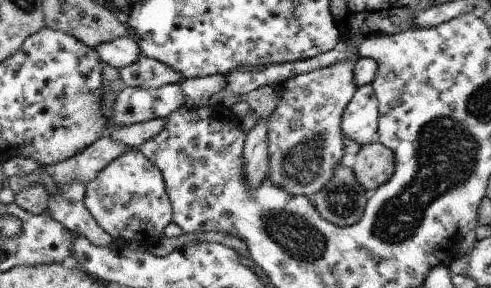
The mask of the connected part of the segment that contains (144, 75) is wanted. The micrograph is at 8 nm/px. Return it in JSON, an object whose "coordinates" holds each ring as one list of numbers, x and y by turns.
{"coordinates":[[146,56,132,65,120,69,122,81,127,86,159,88,163,85,178,84,184,81,179,71,167,66,163,61]]}

